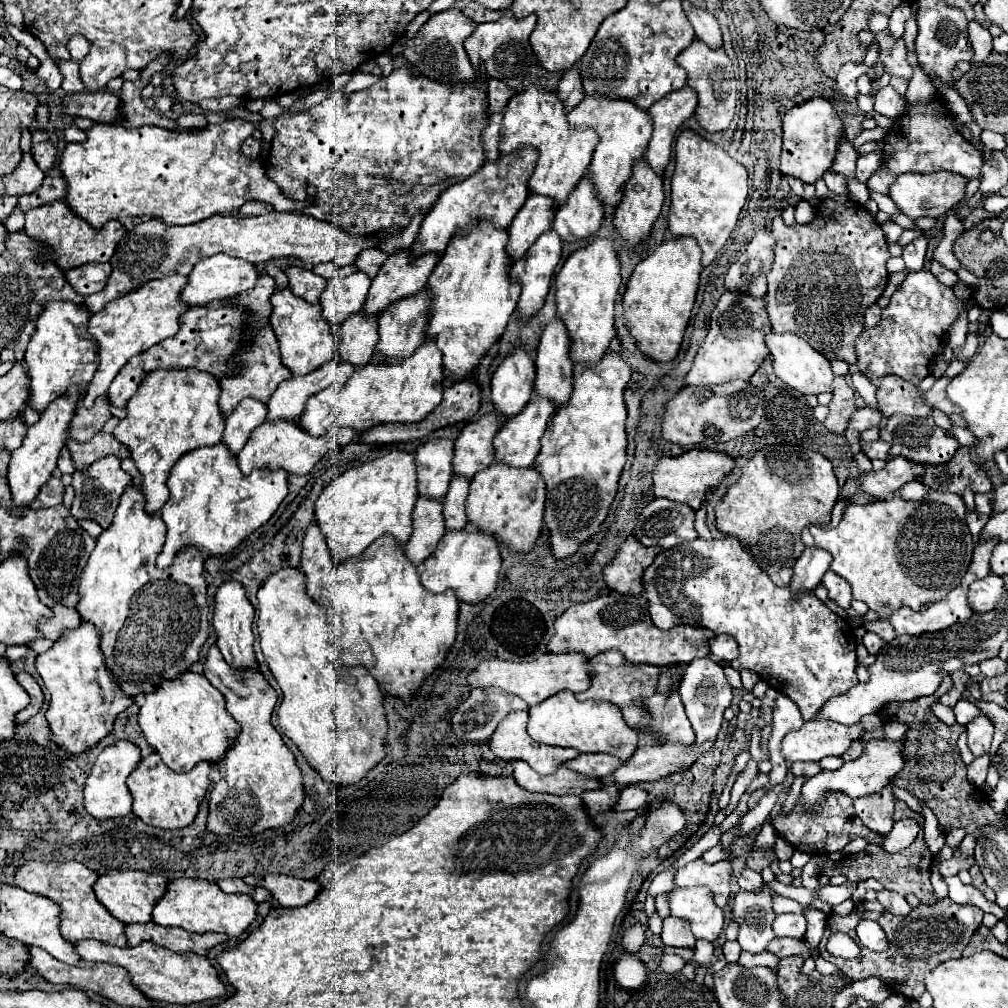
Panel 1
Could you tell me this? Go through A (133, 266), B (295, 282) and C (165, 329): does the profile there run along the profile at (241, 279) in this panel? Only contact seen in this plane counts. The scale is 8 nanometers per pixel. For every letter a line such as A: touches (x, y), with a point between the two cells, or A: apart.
A: touches (226, 254)
B: apart
C: touches (179, 293)

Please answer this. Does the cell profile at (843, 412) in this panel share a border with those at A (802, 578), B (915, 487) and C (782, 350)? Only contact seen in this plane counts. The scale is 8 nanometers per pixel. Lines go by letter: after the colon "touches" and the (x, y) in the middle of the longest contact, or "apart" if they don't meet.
A: apart
B: apart
C: touches (832, 385)

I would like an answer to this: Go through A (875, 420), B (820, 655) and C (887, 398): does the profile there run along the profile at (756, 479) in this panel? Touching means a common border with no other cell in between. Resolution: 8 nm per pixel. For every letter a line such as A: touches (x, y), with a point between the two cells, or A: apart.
A: apart
B: touches (746, 549)
C: apart

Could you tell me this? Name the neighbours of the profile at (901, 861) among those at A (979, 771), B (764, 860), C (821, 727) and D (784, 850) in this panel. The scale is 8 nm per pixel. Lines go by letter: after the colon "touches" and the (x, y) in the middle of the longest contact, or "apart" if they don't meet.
A: apart
B: apart
C: apart
D: apart

